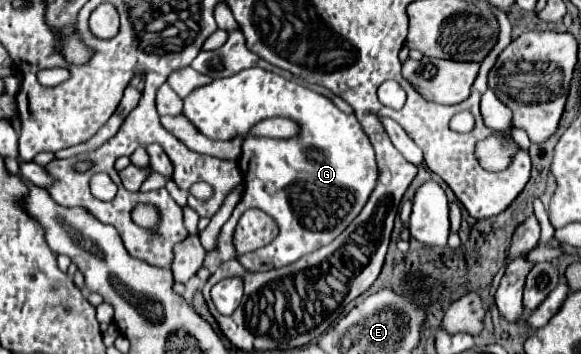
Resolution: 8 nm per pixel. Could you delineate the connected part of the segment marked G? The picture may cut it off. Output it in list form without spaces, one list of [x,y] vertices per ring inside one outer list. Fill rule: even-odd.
[[[249,67],[227,79],[215,79],[213,83],[195,89],[189,97],[185,97],[183,115],[197,127],[199,133],[203,133],[209,139],[229,141],[235,137],[243,137],[241,157],[237,161],[239,171],[243,175],[243,195],[241,195],[241,201],[237,203],[237,207],[233,209],[231,219],[221,229],[217,249],[213,253],[207,253],[207,257],[205,257],[203,265],[211,271],[215,271],[223,261],[237,257],[237,251],[233,245],[233,233],[235,233],[235,225],[237,225],[239,217],[243,215],[243,211],[257,207],[277,221],[281,235],[283,235],[283,249],[281,249],[281,253],[275,251],[277,243],[273,241],[271,245],[263,247],[263,257],[267,257],[267,261],[275,263],[275,267],[281,267],[281,265],[289,265],[289,263],[301,259],[303,255],[327,245],[329,241],[333,241],[359,215],[359,211],[365,207],[371,191],[375,189],[375,181],[377,181],[375,153],[373,153],[373,147],[371,147],[369,139],[365,137],[357,117],[345,115],[343,111],[339,111],[331,99],[327,99],[299,83],[293,83],[275,73],[269,73],[261,67]],[[271,117],[289,117],[289,119],[297,121],[301,125],[299,137],[271,139],[271,137],[249,135],[253,125],[257,125],[263,119],[271,119]]]

